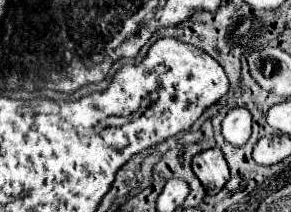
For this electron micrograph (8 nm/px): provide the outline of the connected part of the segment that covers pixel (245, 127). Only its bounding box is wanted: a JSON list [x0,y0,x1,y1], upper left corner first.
[221,107,251,147]

